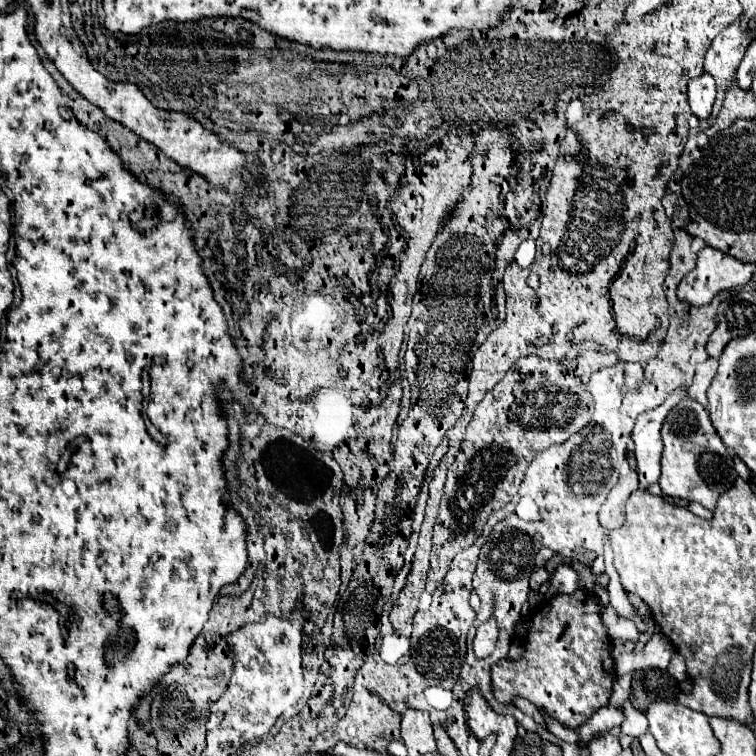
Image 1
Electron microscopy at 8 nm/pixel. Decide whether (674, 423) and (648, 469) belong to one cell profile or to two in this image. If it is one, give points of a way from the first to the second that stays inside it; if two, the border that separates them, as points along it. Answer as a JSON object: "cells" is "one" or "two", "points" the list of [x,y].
{"cells":"two","points":[[658,483],[663,451],[660,431],[664,419],[681,400],[689,398]]}

